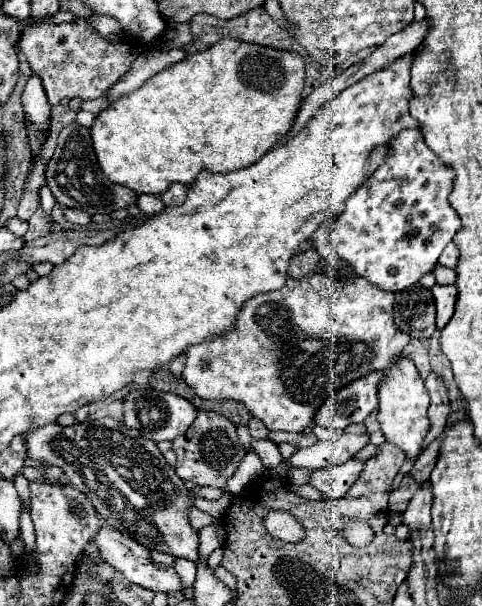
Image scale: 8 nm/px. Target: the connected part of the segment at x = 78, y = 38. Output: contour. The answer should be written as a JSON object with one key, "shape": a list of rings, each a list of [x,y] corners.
{"shape":[[[77,18],[69,24],[33,24],[23,32],[19,50],[25,54],[31,70],[41,76],[49,104],[53,106],[63,98],[95,100],[103,96],[123,74],[129,72],[139,56],[139,52],[129,44],[107,42],[89,26],[87,18]]]}

